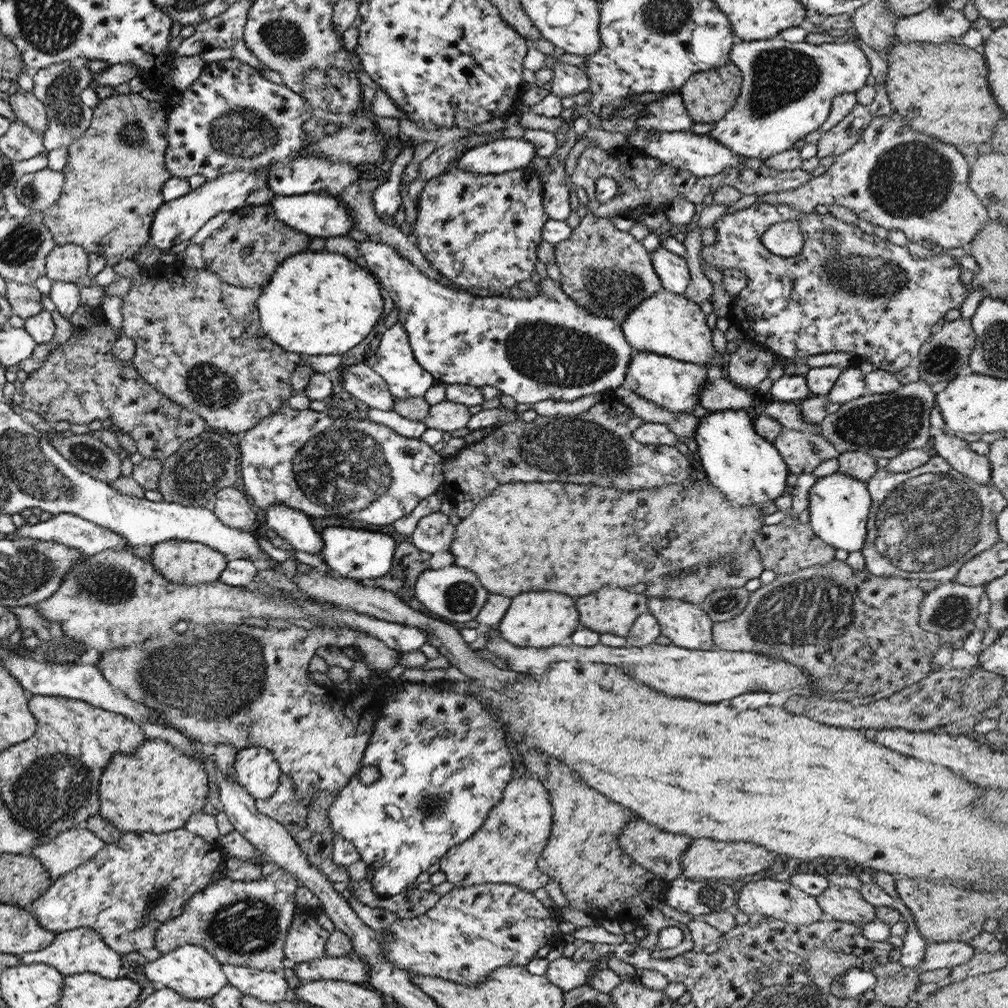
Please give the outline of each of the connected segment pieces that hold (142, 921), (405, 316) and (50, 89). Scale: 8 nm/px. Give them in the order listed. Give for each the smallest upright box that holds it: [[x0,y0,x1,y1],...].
[[28,828,224,953],[356,239,631,404],[32,58,92,150]]

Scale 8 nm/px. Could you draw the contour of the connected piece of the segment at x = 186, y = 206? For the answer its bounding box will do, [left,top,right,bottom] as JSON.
[149,167,269,250]

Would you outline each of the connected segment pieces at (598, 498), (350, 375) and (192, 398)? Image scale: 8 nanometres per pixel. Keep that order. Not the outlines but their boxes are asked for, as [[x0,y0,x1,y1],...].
[[449,478,764,598],[339,361,392,410],[120,259,301,437]]

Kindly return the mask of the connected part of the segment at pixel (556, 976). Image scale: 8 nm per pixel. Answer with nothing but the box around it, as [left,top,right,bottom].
[544,956,599,993]

